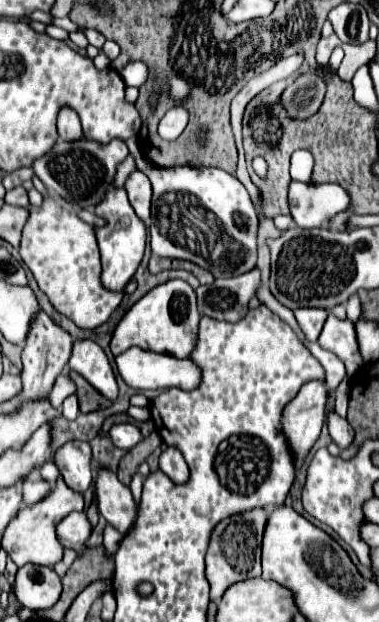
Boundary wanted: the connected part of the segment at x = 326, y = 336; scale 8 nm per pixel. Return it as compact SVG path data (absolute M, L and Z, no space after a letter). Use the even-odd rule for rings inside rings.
M328 314L318 344L324 350L334 352L340 360L344 360L348 368L348 376L354 376L362 366L362 356L356 344L354 324L350 320L338 320L334 314Z

